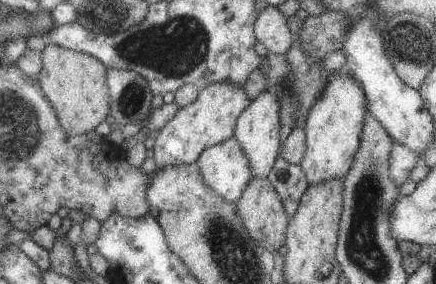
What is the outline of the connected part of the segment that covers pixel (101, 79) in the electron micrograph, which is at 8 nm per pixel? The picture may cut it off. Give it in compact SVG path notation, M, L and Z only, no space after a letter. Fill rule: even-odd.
M46 44L40 51L42 68L35 77L43 95L51 102L60 127L68 136L94 130L108 113L109 92L105 83L106 67L96 58L61 46Z

